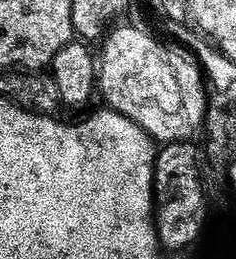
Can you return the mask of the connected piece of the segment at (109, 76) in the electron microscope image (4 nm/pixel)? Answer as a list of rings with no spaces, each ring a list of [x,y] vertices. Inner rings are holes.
[[[114,25],[100,43],[102,46],[97,62],[97,86],[99,94],[105,97],[104,105],[135,120],[135,124],[139,124],[139,128],[143,128],[154,143],[184,142],[192,139],[192,134],[202,129],[207,101],[201,67],[180,45],[164,46],[155,35],[148,34],[141,26],[121,25]]]

